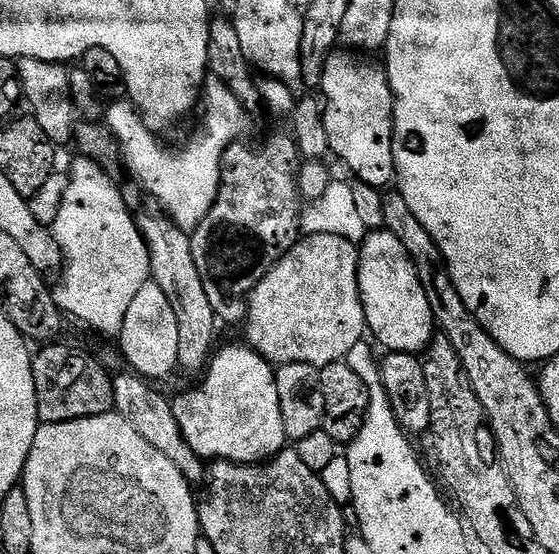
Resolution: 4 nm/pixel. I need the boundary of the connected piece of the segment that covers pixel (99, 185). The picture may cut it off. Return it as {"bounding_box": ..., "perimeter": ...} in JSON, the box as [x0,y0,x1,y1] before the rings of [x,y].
{"bounding_box":[53,154,151,336],"perimeter":[[[84,154],[77,156],[78,160],[68,168],[70,180],[64,193],[64,201],[60,205],[60,213],[56,213],[53,225],[54,240],[58,243],[62,255],[60,276],[62,284],[53,288],[54,304],[59,311],[87,323],[94,331],[102,335],[121,336],[124,316],[128,313],[136,293],[151,282],[150,258],[148,245],[138,228],[137,218],[126,208],[118,187],[106,176],[107,168],[89,159]]]}

